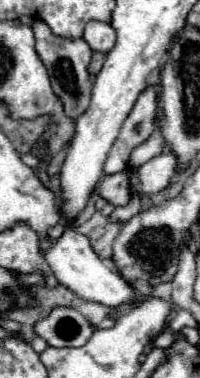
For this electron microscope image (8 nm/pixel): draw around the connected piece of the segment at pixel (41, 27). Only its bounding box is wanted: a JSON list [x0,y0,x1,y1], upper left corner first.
[32,21,94,121]

